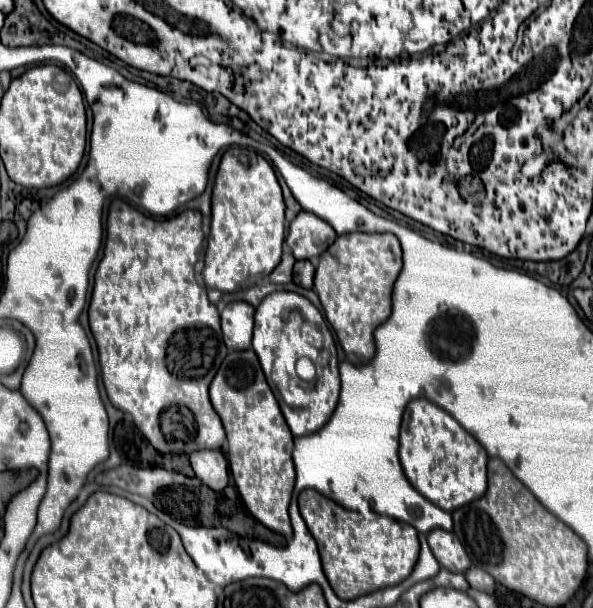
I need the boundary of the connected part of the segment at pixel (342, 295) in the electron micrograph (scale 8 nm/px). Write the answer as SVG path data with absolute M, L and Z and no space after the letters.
M393 233L339 235L337 241L319 257L315 291L349 363L367 365L375 357L373 331L391 315L391 293L401 269L403 251Z

